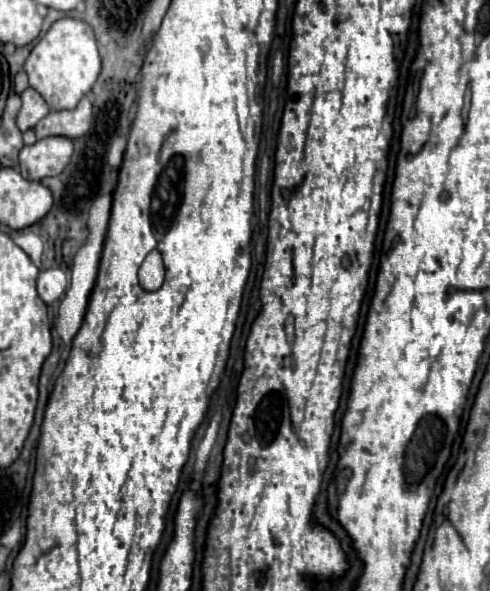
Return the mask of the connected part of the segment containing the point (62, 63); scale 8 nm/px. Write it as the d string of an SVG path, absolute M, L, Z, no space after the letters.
M62 18L52 24L52 28L36 42L32 48L24 70L28 74L30 86L40 92L40 96L46 100L50 110L72 110L76 104L86 96L98 74L100 74L100 54L96 48L96 40L92 34L92 28L74 18Z

